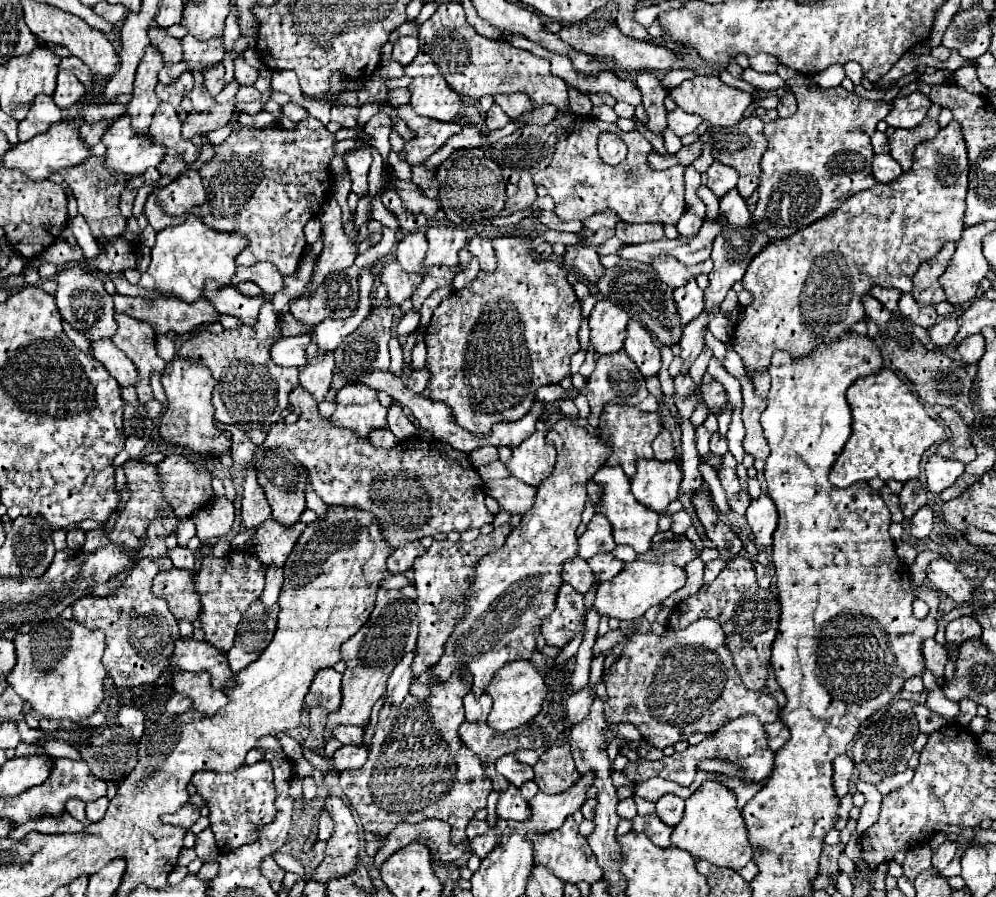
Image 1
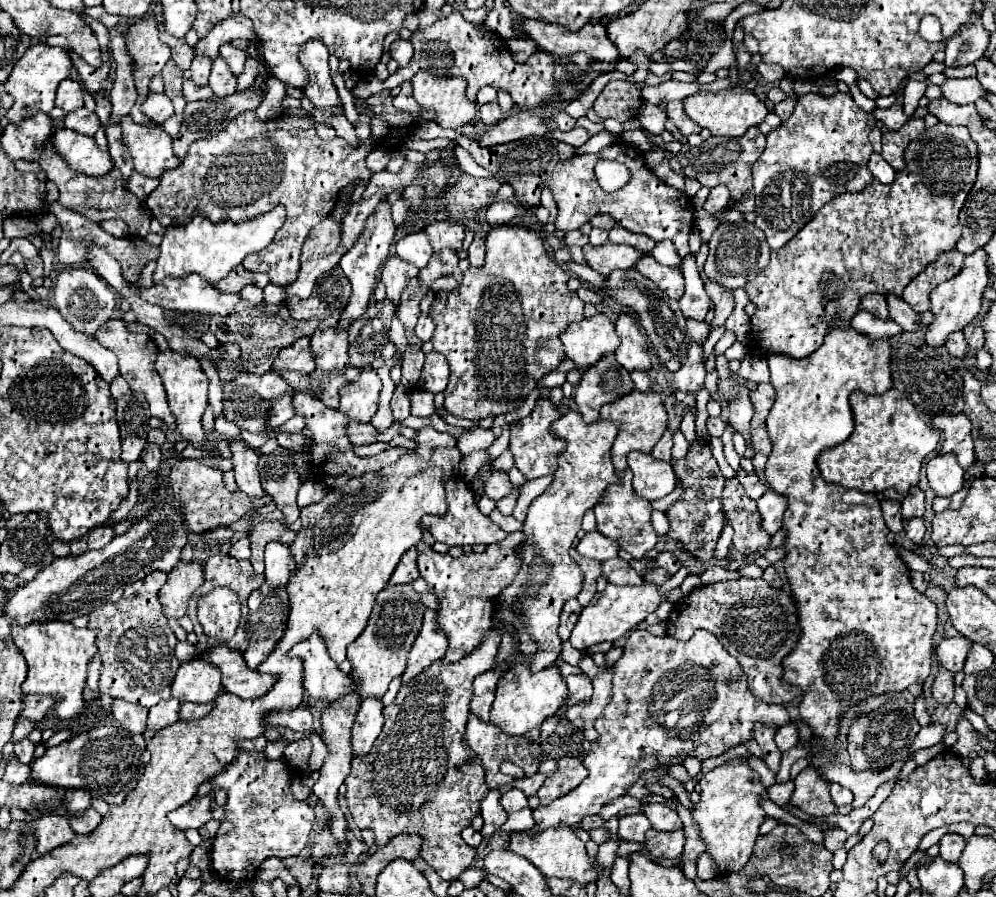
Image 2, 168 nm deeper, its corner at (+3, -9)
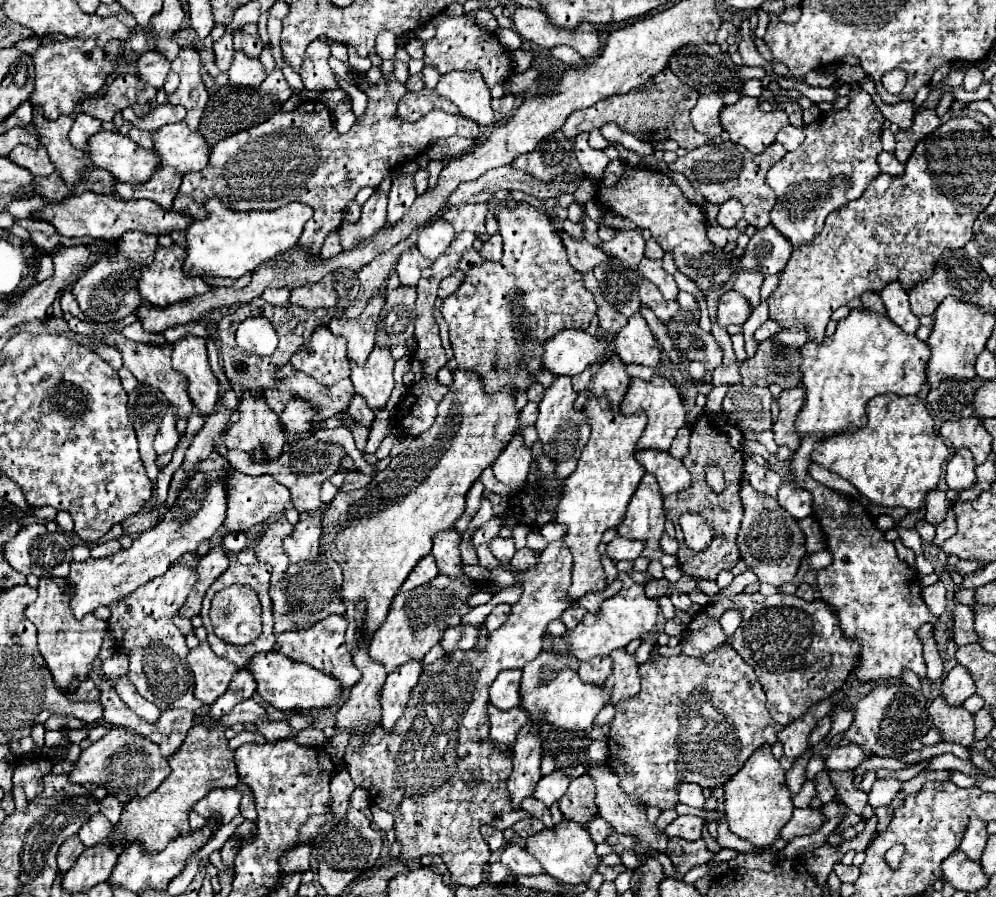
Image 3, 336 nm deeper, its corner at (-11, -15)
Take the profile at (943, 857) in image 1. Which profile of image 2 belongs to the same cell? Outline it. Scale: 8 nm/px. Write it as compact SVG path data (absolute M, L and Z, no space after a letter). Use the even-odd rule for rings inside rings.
M944 834L940 840L940 856L946 862L956 864L962 850L964 850L964 844L966 844L966 840L960 834Z

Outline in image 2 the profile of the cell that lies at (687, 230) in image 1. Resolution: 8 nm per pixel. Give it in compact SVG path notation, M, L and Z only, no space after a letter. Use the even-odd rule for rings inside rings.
M688 254L682 260L684 266L684 280L686 280L686 290L684 296L680 298L680 310L686 318L694 318L694 320L704 320L708 310L712 308L712 300L704 290L704 282L698 276L698 268L696 268L696 260L692 254Z

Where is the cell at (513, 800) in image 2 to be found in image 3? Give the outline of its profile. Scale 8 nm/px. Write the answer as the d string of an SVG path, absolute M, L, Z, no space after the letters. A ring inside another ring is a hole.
M530 796L530 798L524 800L524 804L520 804L520 806L522 806L522 810L526 810L530 816L542 820L546 828L554 828L554 822L552 822L552 818L550 818L550 810L548 810L540 800L536 800L536 798Z

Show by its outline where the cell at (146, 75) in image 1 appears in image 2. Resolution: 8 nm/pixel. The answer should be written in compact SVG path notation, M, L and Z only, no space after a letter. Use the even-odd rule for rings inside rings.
M148 14L130 26L126 48L134 58L138 94L148 94L150 78L154 74L160 74L170 58L170 48L158 36L158 22L154 14Z

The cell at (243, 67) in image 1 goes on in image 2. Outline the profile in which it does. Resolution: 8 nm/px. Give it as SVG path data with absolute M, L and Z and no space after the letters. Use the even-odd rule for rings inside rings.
M222 44L222 50L220 50L220 56L226 58L230 70L240 76L242 70L244 70L244 62L246 62L246 52L240 50L240 48L234 48L232 44Z

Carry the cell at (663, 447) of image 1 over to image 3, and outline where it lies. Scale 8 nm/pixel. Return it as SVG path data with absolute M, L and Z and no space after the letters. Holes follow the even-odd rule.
M686 424L686 426L682 426L680 432L676 434L676 438L674 438L674 442L672 442L672 446L670 446L668 452L670 452L674 458L682 458L682 456L688 454L688 442L690 442L690 428L688 428L688 424Z

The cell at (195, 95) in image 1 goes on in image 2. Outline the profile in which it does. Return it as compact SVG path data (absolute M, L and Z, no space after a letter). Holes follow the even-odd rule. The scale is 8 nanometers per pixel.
M198 54L194 60L192 60L192 80L202 86L208 82L208 76L210 76L210 70L212 70L212 58L206 58L202 54Z

